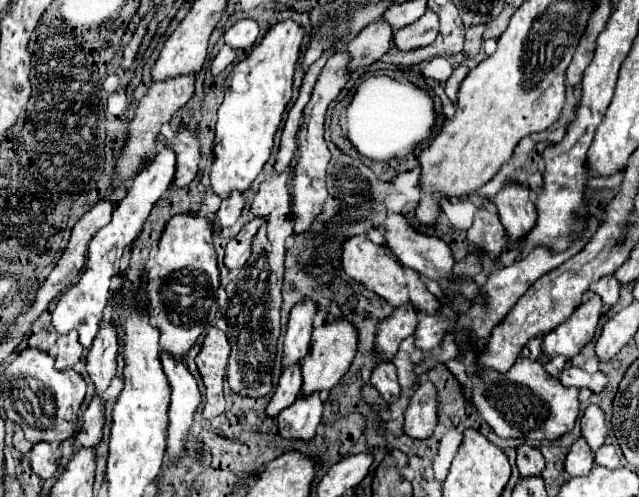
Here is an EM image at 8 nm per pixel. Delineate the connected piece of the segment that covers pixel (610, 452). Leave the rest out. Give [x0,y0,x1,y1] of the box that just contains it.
[596,445,620,469]

